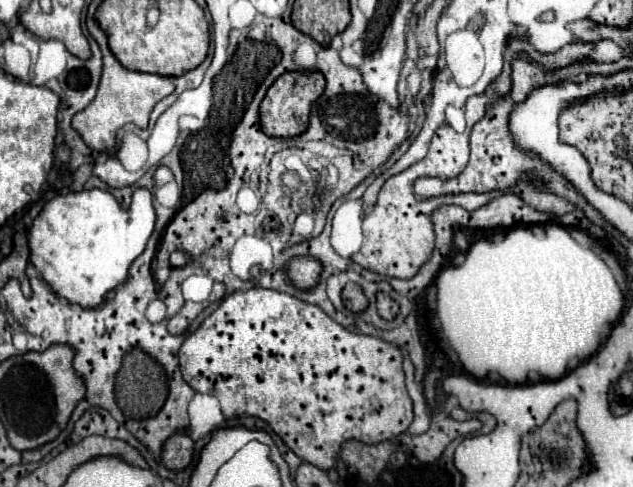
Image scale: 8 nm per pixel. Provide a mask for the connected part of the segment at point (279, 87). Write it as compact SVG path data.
M293 71L283 73L267 91L265 99L261 101L261 129L269 137L295 137L301 135L309 125L309 113L315 99L325 89L325 77L321 73L309 73L309 71Z

